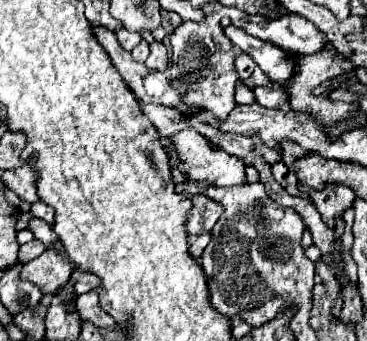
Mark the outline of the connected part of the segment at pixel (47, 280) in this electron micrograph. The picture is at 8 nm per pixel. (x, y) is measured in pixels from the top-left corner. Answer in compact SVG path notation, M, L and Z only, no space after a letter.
M48 248L44 254L22 266L20 278L36 284L42 294L50 292L56 296L66 286L72 270L74 266L68 262L68 258L64 258L64 252Z

